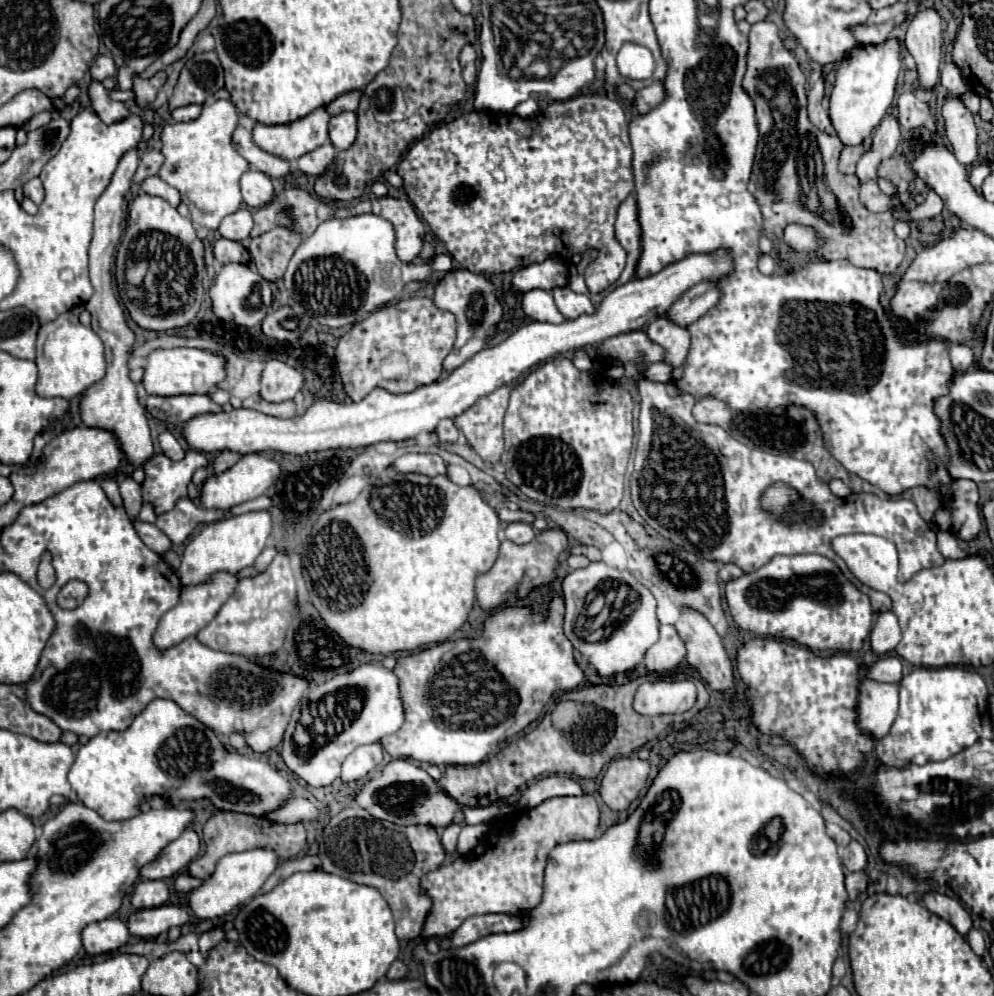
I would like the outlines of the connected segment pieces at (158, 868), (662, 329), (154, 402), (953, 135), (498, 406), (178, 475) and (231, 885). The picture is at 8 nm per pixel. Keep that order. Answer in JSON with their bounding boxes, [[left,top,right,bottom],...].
[[140,828,200,880],[646,316,690,368],[146,394,222,422],[942,94,978,166],[456,384,512,462],[142,450,208,514],[190,848,280,920]]

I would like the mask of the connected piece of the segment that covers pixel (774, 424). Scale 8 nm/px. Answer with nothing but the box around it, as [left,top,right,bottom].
[694,398,864,492]

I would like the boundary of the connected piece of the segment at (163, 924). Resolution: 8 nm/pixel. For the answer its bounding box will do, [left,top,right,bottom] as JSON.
[126,904,196,938]

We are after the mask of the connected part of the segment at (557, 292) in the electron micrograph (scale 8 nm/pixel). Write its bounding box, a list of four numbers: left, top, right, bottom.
[552,286,596,320]

